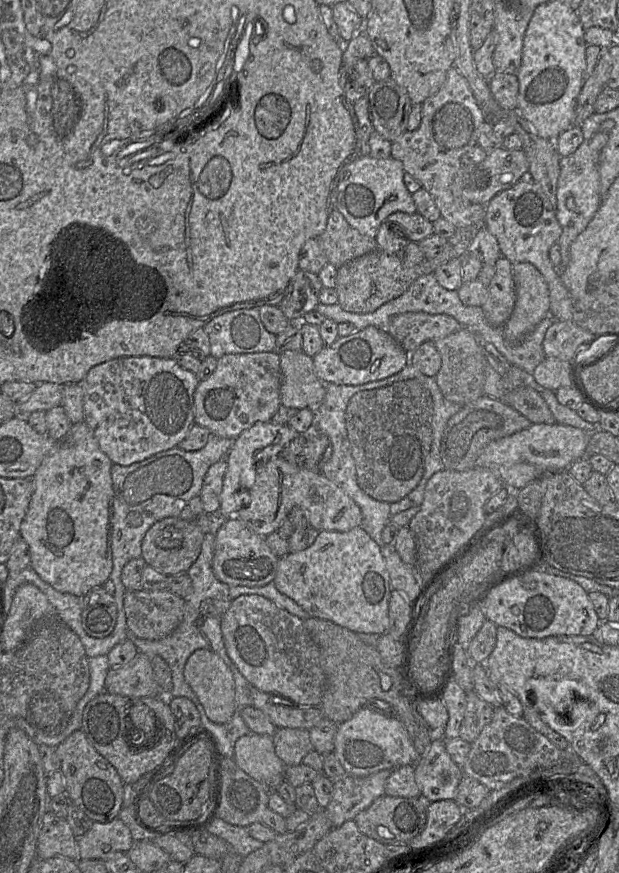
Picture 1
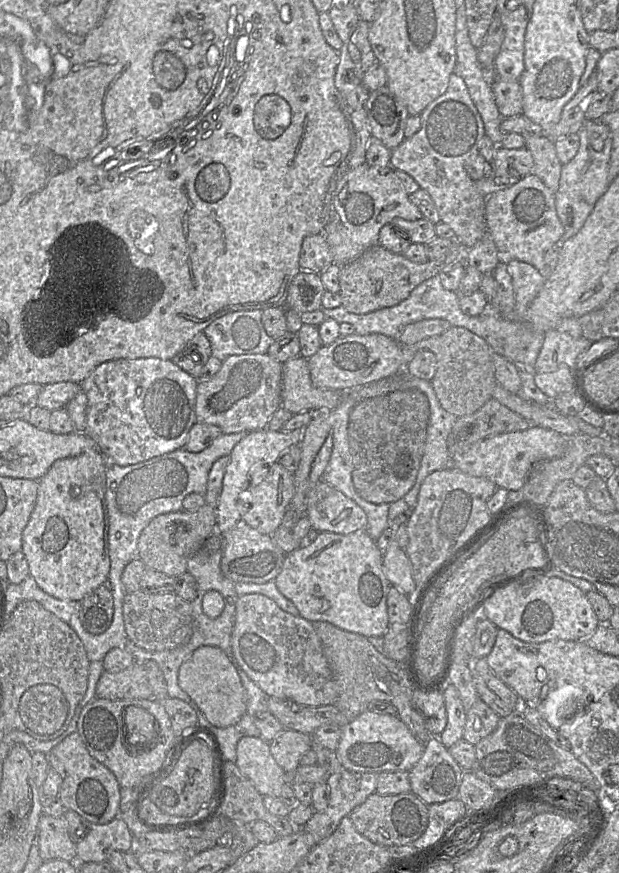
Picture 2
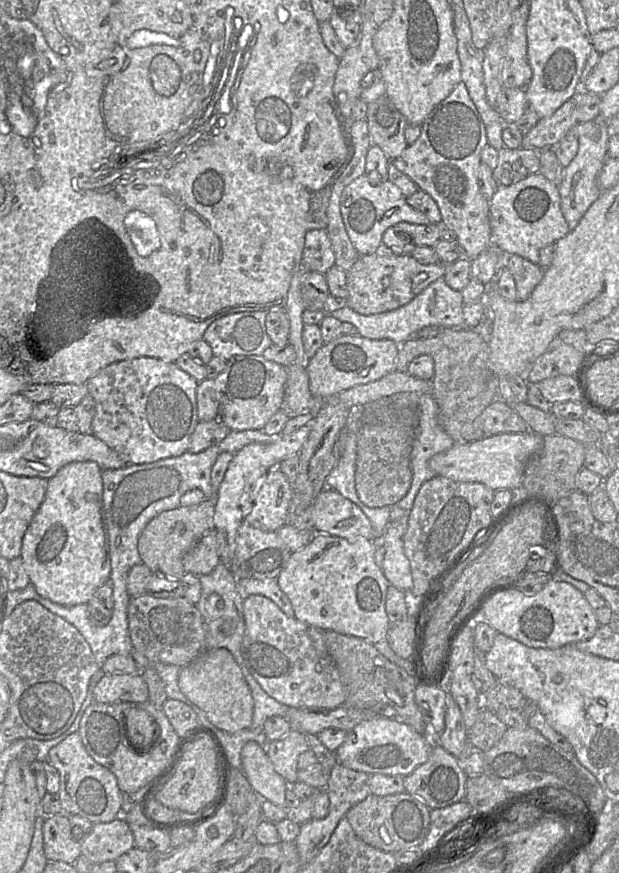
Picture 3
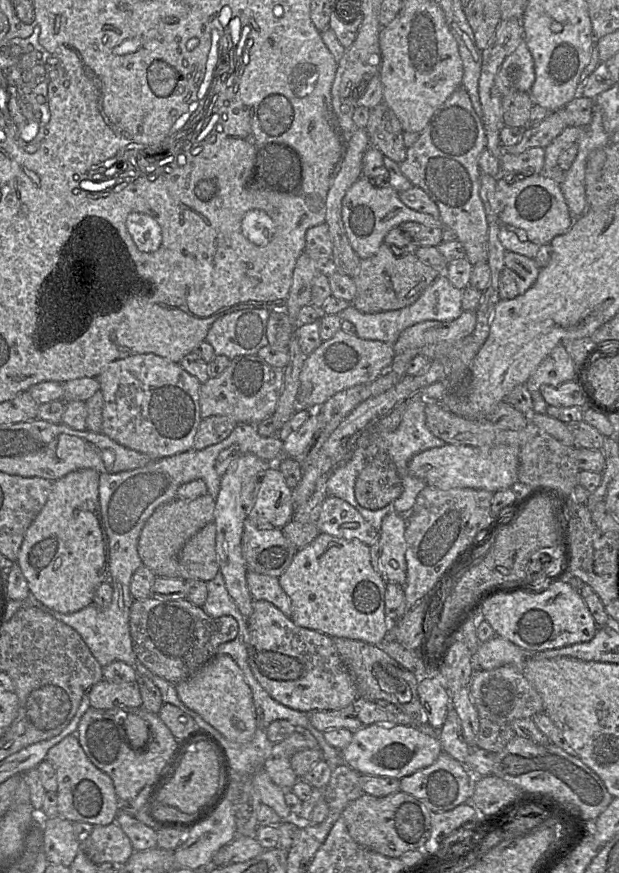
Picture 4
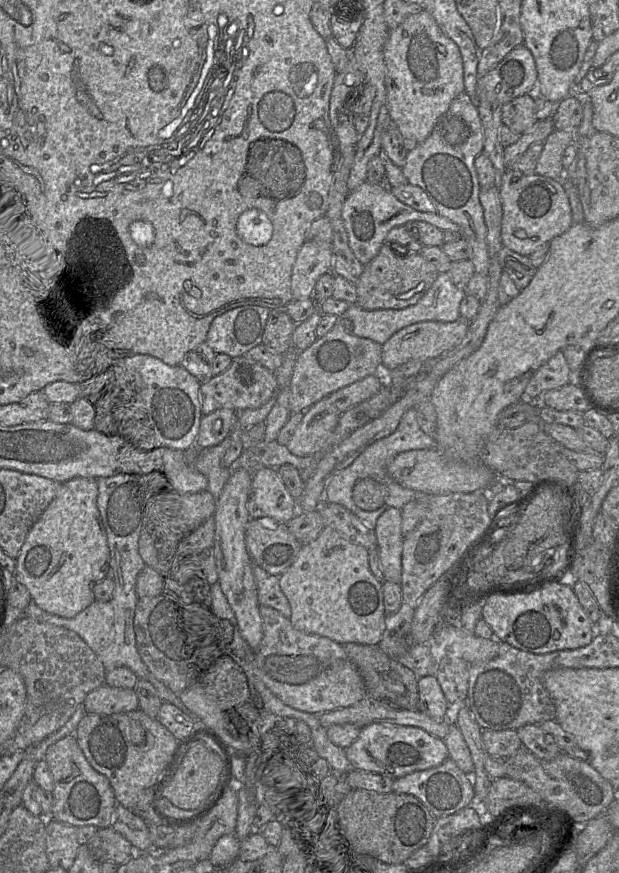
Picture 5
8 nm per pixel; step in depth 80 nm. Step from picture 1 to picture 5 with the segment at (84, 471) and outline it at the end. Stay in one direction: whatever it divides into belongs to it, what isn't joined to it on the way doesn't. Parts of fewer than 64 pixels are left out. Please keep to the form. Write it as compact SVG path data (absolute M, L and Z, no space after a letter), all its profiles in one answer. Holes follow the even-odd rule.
M75 477L59 484L58 492L30 528L16 560L15 576L42 610L73 618L94 601L94 586L109 576L109 548L97 507L95 479Z

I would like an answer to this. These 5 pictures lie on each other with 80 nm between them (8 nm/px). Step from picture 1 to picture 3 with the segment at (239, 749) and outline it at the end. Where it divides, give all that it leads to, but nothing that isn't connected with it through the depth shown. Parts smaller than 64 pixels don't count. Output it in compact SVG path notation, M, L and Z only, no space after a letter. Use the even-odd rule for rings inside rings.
M255 741L247 742L241 751L241 762L241 769L255 793L262 800L268 800L279 807L285 808L285 794L290 785L275 771L268 757L267 749Z

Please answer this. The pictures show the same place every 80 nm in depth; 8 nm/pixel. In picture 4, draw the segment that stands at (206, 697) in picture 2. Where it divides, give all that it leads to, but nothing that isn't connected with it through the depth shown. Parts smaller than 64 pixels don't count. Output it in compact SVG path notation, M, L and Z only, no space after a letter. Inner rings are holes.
M217 654L190 677L176 684L179 699L197 712L226 740L247 743L256 730L256 713L251 689L242 670L228 654Z

